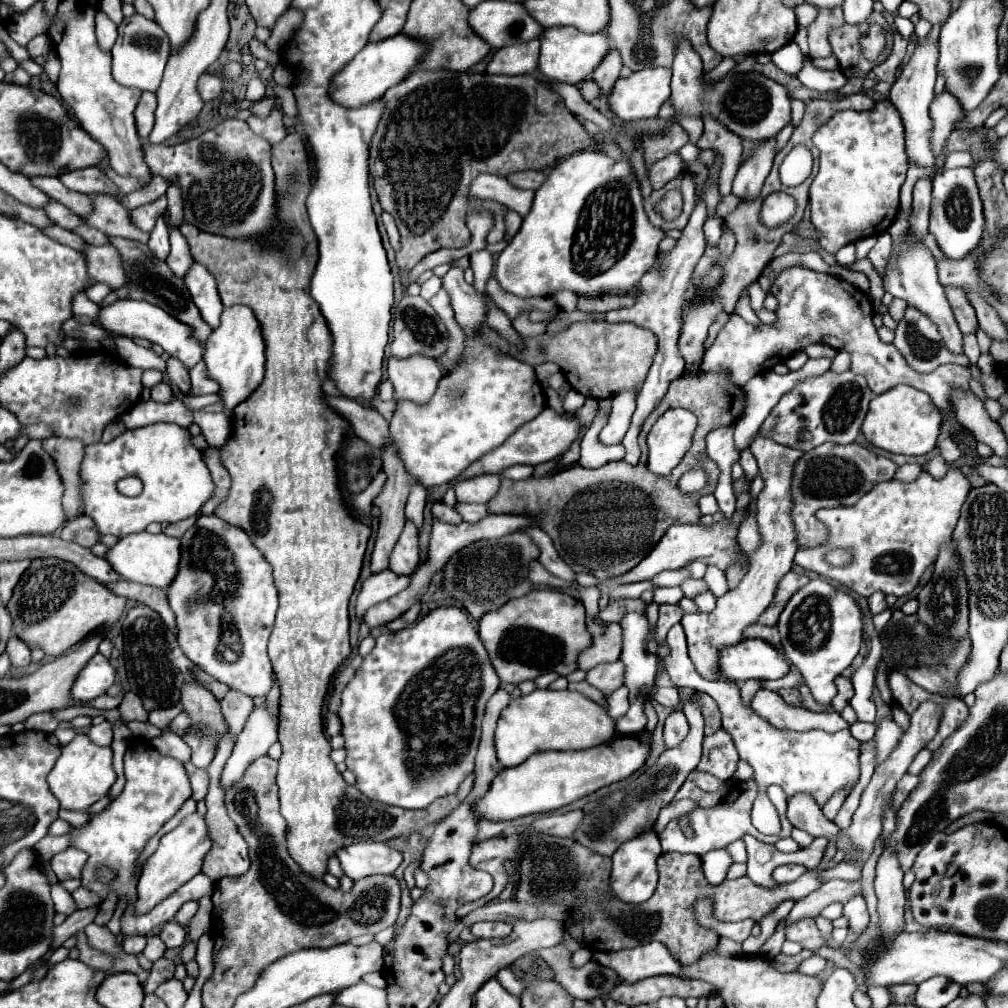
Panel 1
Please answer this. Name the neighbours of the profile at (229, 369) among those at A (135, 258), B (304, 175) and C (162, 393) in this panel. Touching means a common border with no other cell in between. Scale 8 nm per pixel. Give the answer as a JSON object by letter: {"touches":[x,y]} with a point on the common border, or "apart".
{"A":{"touches":[207,337]},"B":{"touches":[264,351]},"C":"apart"}

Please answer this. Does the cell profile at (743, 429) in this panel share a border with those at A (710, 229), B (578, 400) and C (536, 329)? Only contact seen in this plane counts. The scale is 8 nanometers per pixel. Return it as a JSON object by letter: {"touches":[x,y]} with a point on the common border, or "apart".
{"A":"apart","B":"apart","C":"apart"}

